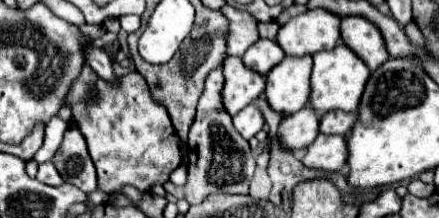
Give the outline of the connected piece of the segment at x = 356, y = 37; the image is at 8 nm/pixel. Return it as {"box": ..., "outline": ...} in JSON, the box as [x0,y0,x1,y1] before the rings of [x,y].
{"box":[341,16,389,72],"outline":[[[349,16],[341,20],[341,40],[347,48],[359,52],[359,58],[365,60],[371,72],[389,58],[379,30],[359,16]]]}

